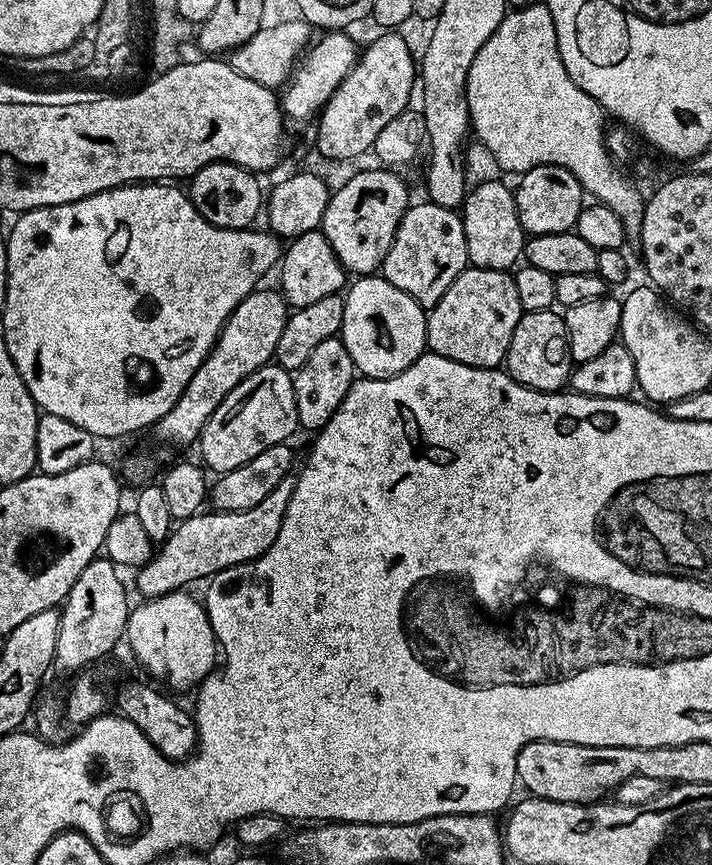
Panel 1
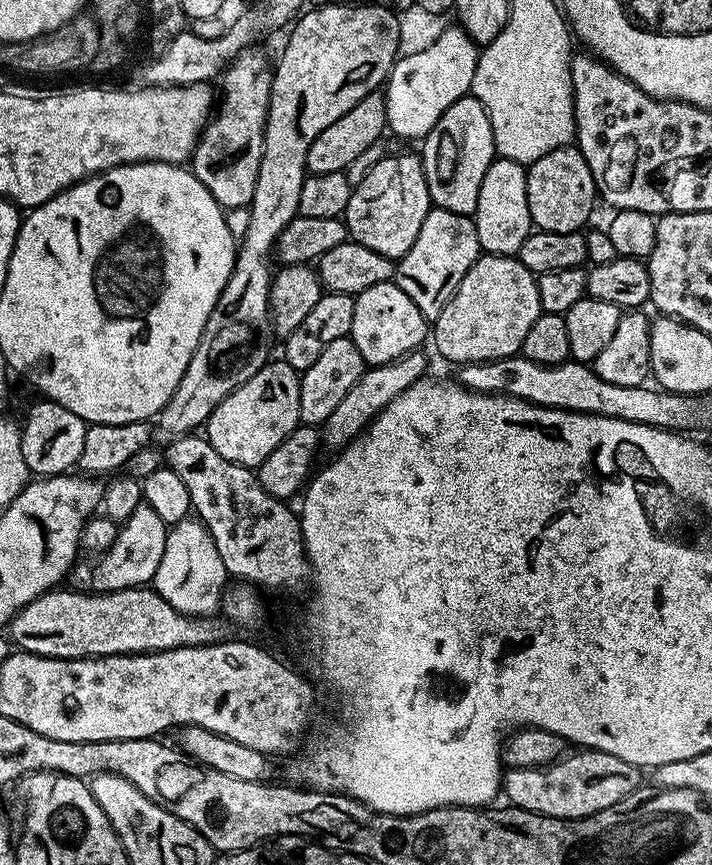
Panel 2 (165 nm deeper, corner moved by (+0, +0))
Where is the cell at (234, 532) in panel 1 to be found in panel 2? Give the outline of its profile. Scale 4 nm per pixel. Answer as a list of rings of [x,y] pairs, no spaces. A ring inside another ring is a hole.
[[[420,350],[408,352],[397,360],[365,367],[358,382],[354,382],[354,386],[350,386],[350,391],[342,397],[342,402],[338,402],[338,406],[330,413],[330,418],[324,420],[322,425],[323,447],[329,448],[332,454],[347,448],[387,404],[394,398],[398,398],[398,394],[402,394],[419,380],[425,379],[427,372],[424,371],[428,368],[428,360],[422,353],[423,351]]]

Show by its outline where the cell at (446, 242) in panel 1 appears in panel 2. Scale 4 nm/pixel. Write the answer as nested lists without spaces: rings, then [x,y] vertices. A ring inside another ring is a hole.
[[[433,206],[426,214],[426,222],[422,222],[422,230],[418,230],[418,238],[414,238],[414,246],[410,246],[396,264],[394,282],[410,294],[414,306],[422,310],[425,320],[435,322],[446,302],[450,302],[454,290],[458,290],[462,278],[466,278],[466,270],[474,266],[480,255],[482,249],[475,219]]]

